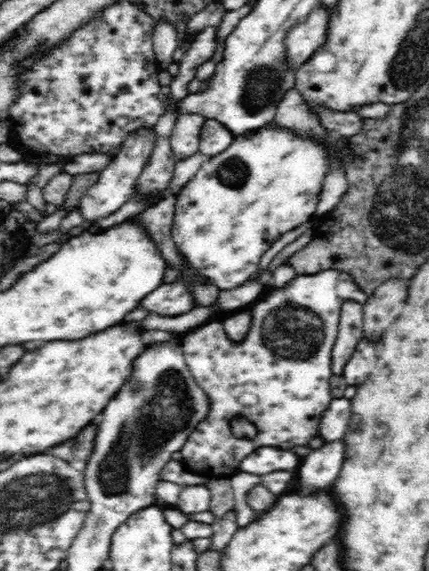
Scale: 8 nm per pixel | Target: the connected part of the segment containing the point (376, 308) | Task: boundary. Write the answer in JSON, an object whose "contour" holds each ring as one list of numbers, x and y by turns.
{"contour":[[390,278,379,285,363,303,363,333,370,338,380,339,382,331,402,313,408,297,408,281]]}

